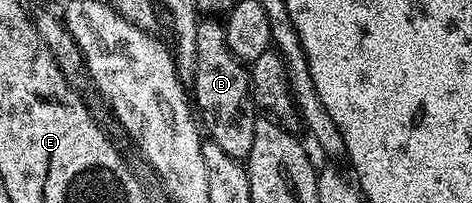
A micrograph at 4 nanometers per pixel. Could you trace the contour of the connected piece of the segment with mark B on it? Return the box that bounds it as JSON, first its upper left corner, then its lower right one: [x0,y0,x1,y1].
[192,17,256,160]

